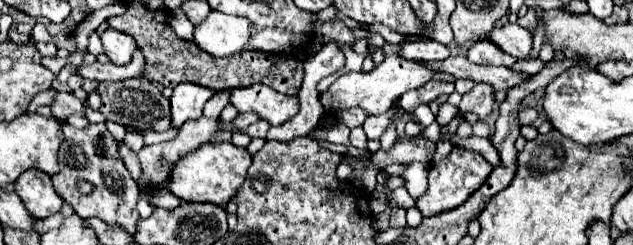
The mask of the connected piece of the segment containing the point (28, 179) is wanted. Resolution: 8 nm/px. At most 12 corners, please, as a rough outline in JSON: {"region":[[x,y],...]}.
{"region":[[28,169],[16,181],[24,207],[38,219],[58,213],[64,199],[52,177]]}

